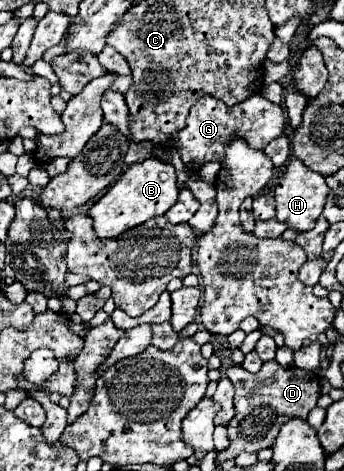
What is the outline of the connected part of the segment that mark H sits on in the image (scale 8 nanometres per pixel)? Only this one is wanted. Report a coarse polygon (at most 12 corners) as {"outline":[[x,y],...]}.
{"outline":[[292,158],[274,188],[276,220],[306,232],[322,214],[324,176]]}

